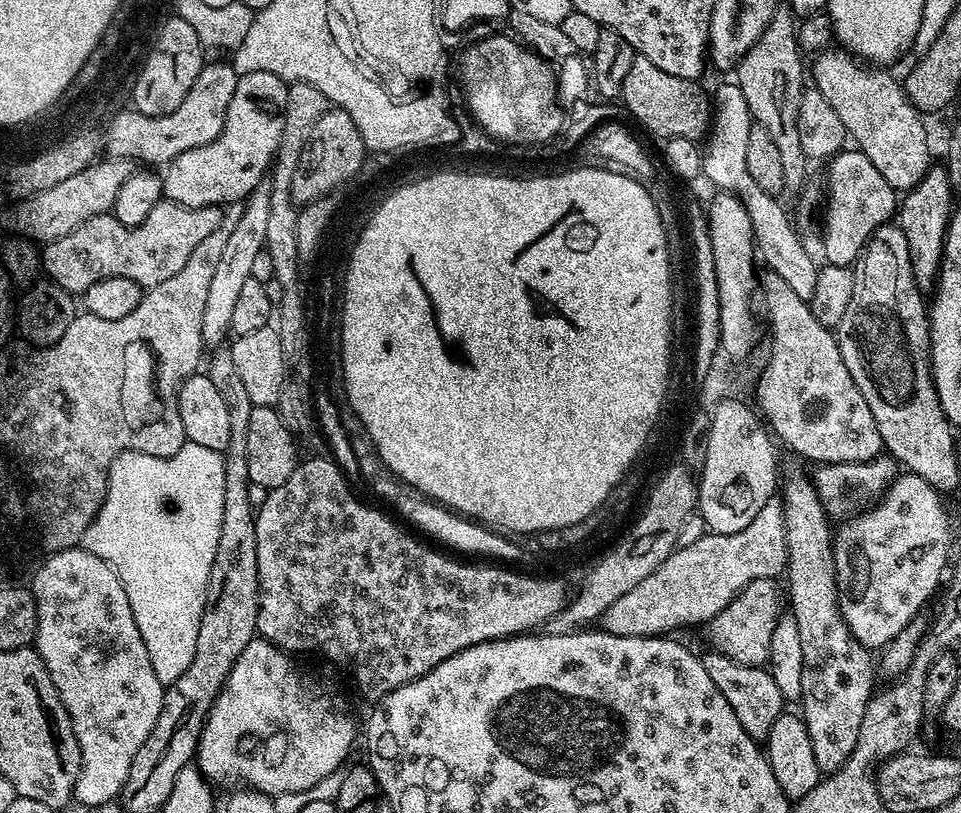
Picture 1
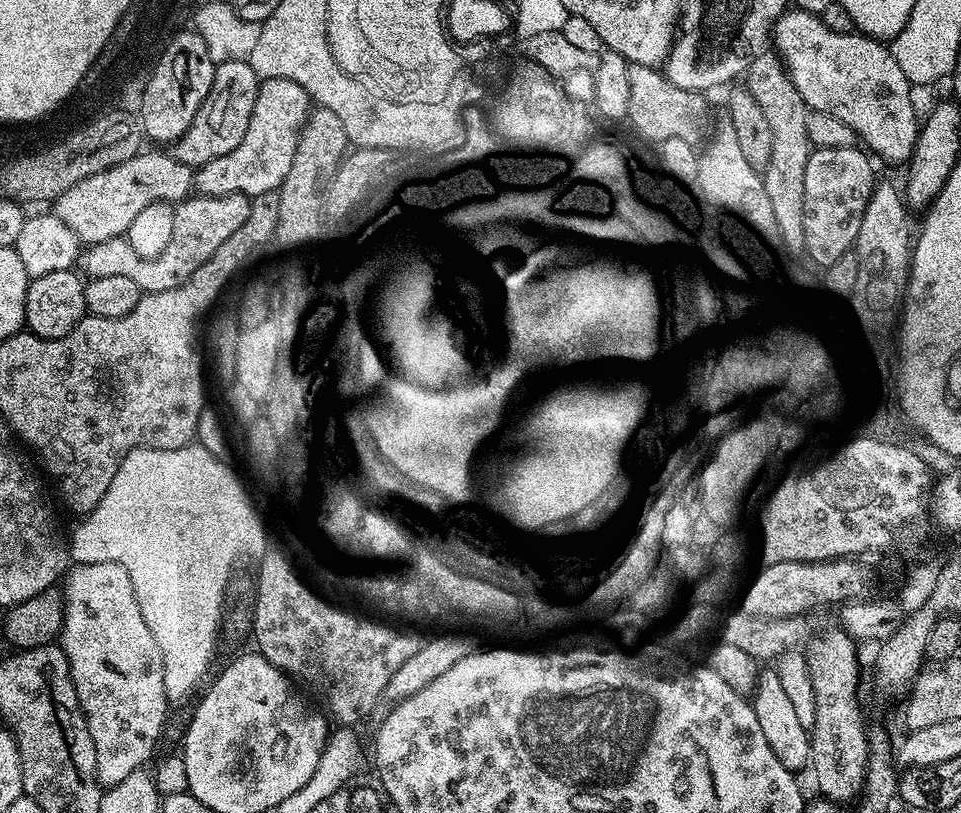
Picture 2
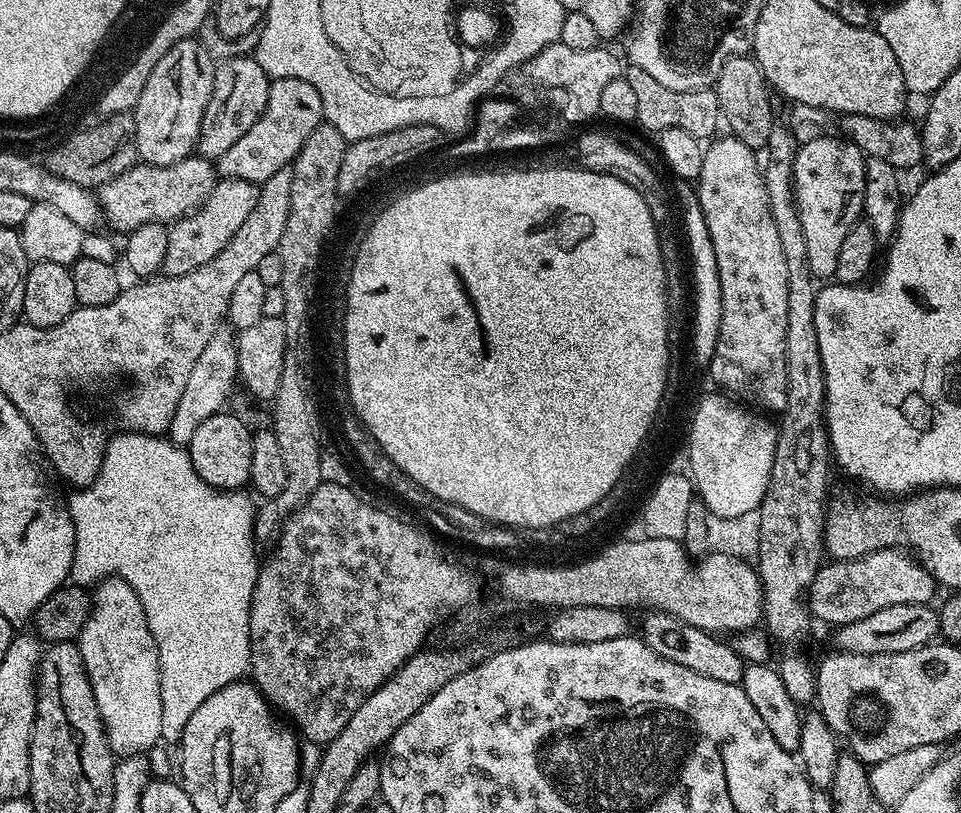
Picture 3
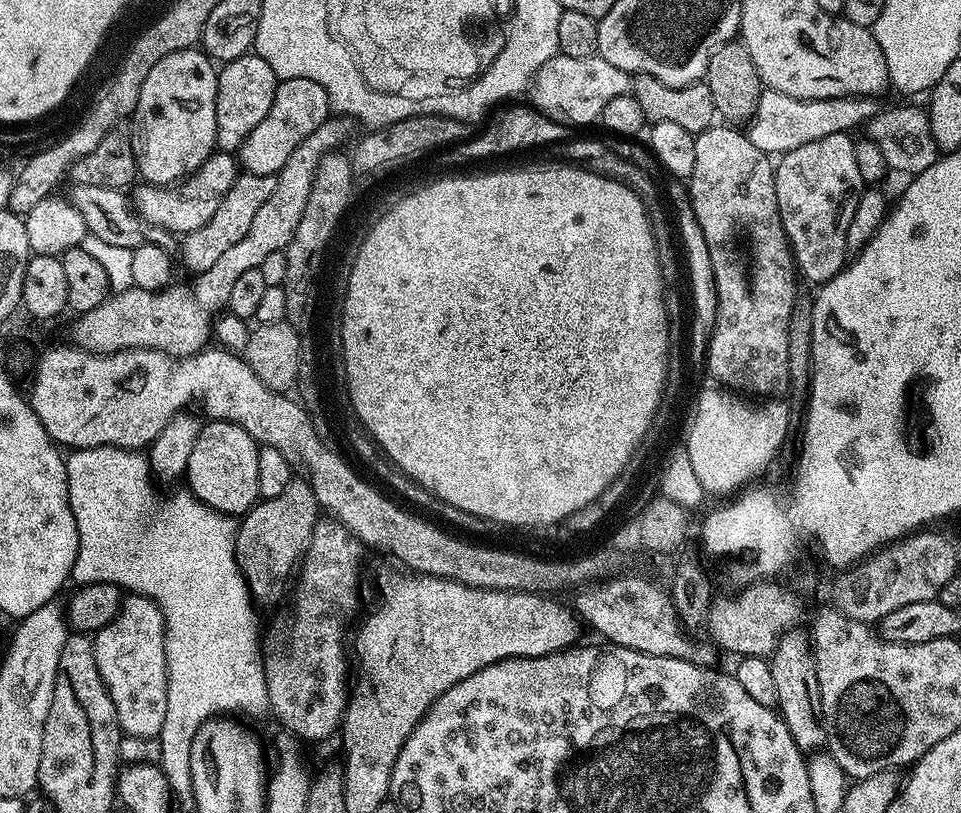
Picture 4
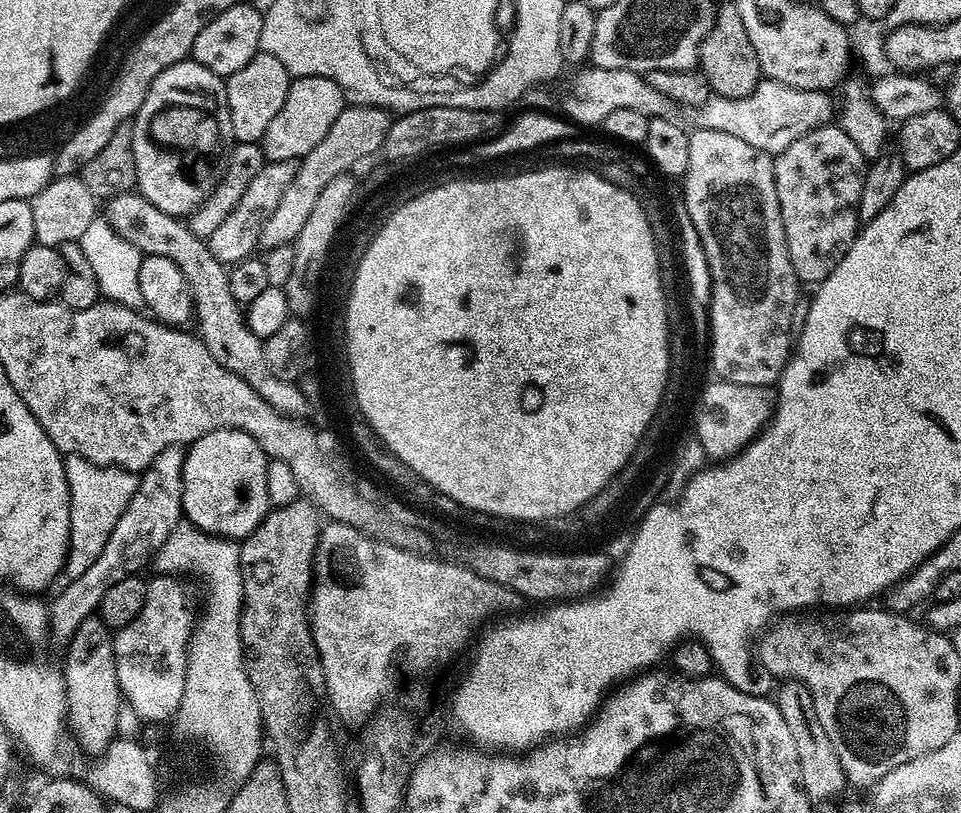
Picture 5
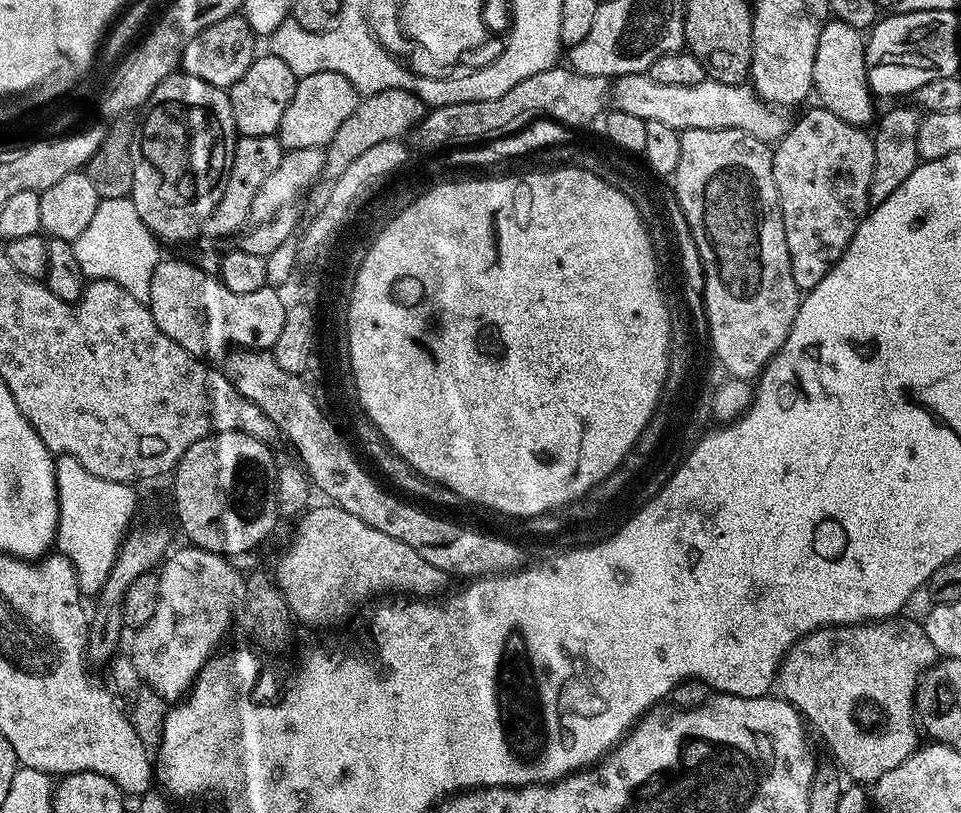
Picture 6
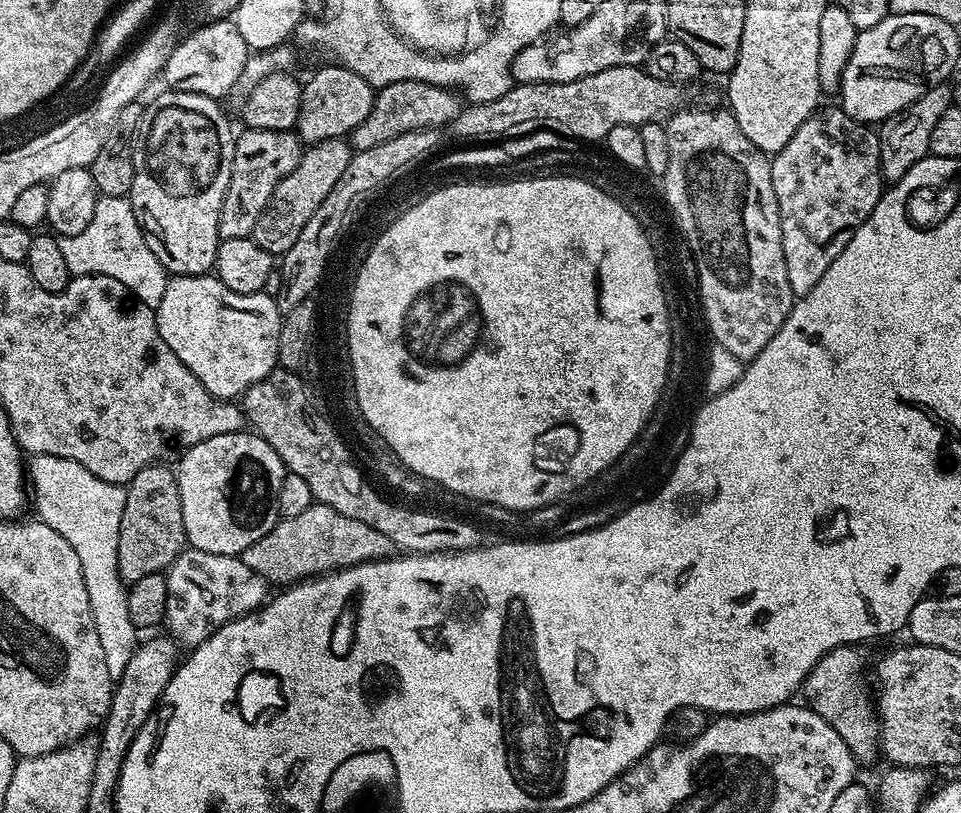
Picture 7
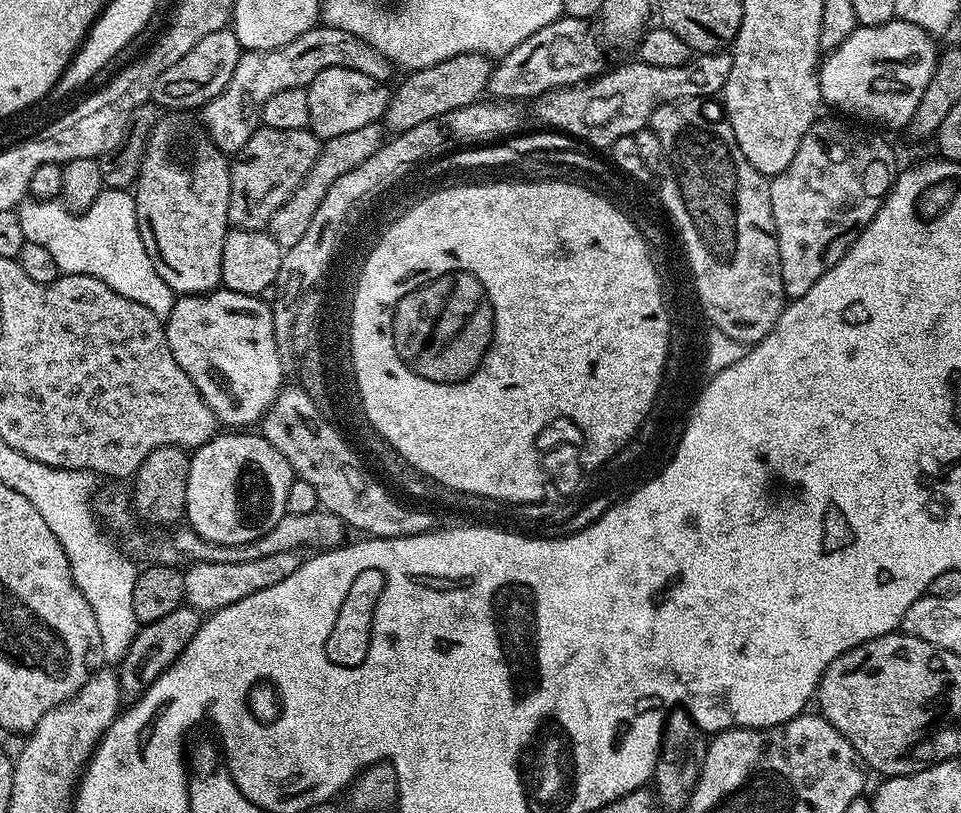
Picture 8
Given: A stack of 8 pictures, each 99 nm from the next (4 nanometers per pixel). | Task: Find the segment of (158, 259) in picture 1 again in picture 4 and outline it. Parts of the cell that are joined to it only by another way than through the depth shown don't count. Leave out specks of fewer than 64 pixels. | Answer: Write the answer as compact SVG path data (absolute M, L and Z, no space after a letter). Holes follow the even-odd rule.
M244 172L236 179L234 186L230 186L230 194L222 198L218 214L214 214L214 218L210 218L206 226L187 233L179 241L178 252L184 255L184 262L193 271L192 273L199 274L210 270L210 266L214 266L214 262L218 262L218 258L222 258L222 254L230 250L230 246L242 242L246 230L250 230L250 225L254 223L254 214L258 214L259 208L264 205L266 198L270 198L270 194L274 194L275 189L276 176L255 176Z

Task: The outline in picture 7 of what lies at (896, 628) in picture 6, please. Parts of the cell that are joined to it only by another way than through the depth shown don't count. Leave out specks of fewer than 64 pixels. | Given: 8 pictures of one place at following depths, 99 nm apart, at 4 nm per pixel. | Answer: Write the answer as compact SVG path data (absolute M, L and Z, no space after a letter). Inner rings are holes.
M843 644L826 653L810 670L804 680L803 699L807 707L813 708L818 715L838 734L842 734L842 742L852 751L852 756L861 765L868 764L878 756L880 747L880 722L878 708L868 697L868 684L864 681L864 660L860 657L861 649L851 644Z

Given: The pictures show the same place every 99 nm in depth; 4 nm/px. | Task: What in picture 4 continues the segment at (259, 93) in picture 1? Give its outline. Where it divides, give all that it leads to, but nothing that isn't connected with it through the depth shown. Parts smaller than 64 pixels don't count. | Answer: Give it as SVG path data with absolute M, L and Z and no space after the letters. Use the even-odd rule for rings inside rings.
M290 78L280 80L274 94L274 106L254 130L250 130L248 137L238 149L238 163L244 172L255 176L276 176L286 166L286 158L322 126L322 122L330 115L328 95L318 82L310 82L310 78Z

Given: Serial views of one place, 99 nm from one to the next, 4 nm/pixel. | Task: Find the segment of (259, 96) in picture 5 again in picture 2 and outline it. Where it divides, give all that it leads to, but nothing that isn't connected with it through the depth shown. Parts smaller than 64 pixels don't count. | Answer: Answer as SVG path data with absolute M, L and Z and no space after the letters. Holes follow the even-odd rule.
M247 59L218 64L214 70L214 82L210 82L208 96L198 106L185 132L171 145L172 156L195 170L200 165L234 150L234 146L238 146L238 142L244 137L259 89L260 80Z

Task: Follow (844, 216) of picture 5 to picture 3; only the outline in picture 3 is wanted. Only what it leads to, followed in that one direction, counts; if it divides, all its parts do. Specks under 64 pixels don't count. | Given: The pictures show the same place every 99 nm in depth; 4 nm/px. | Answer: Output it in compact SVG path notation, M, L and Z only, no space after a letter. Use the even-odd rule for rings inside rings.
M817 134L805 139L797 147L796 163L792 165L796 209L802 222L802 234L806 234L806 262L813 276L820 282L835 277L838 249L850 231L850 226L861 219L866 186L864 152L844 139L843 135L824 135Z

